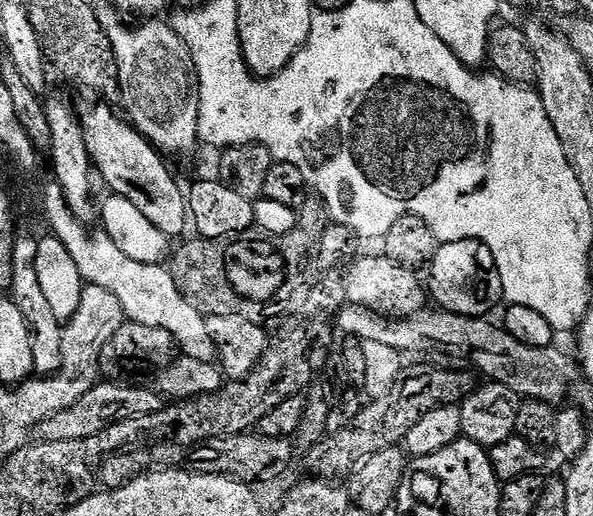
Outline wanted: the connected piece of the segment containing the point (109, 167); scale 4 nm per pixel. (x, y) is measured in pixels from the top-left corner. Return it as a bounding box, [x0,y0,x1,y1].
[78,101,189,237]

